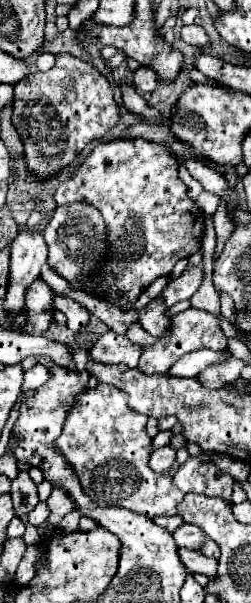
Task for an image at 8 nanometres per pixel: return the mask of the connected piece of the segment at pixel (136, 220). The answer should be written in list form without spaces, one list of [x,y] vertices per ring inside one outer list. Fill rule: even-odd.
[[[144,138],[100,142],[54,196],[56,204],[86,200],[102,212],[106,226],[110,226],[106,282],[126,292],[126,302],[116,304],[122,310],[132,308],[142,290],[158,276],[170,274],[176,260],[200,250],[204,212],[186,196],[174,156]]]

